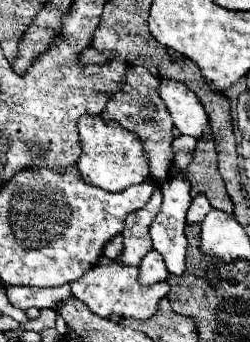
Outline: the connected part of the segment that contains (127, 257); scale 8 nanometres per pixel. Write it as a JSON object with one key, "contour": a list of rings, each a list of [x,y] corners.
{"contour":[[[153,181],[153,183],[155,183],[155,193],[151,195],[151,201],[143,209],[127,215],[127,219],[125,219],[125,229],[121,231],[123,253],[117,259],[103,257],[95,265],[119,263],[119,265],[131,267],[131,265],[139,265],[141,259],[147,255],[147,251],[151,251],[153,243],[149,239],[149,225],[153,223],[153,219],[161,207],[161,189],[159,189],[157,181]]]}

